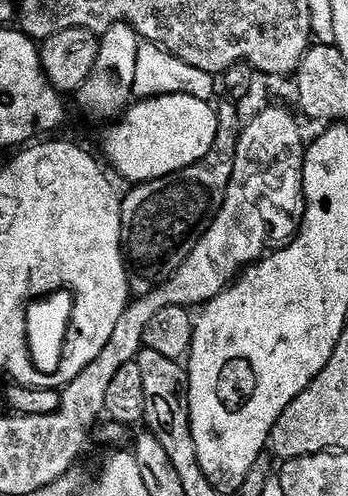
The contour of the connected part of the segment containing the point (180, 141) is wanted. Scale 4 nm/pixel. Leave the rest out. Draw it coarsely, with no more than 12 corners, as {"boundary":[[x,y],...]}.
{"boundary":[[135,100],[102,137],[105,164],[155,181],[212,151],[218,110]]}

